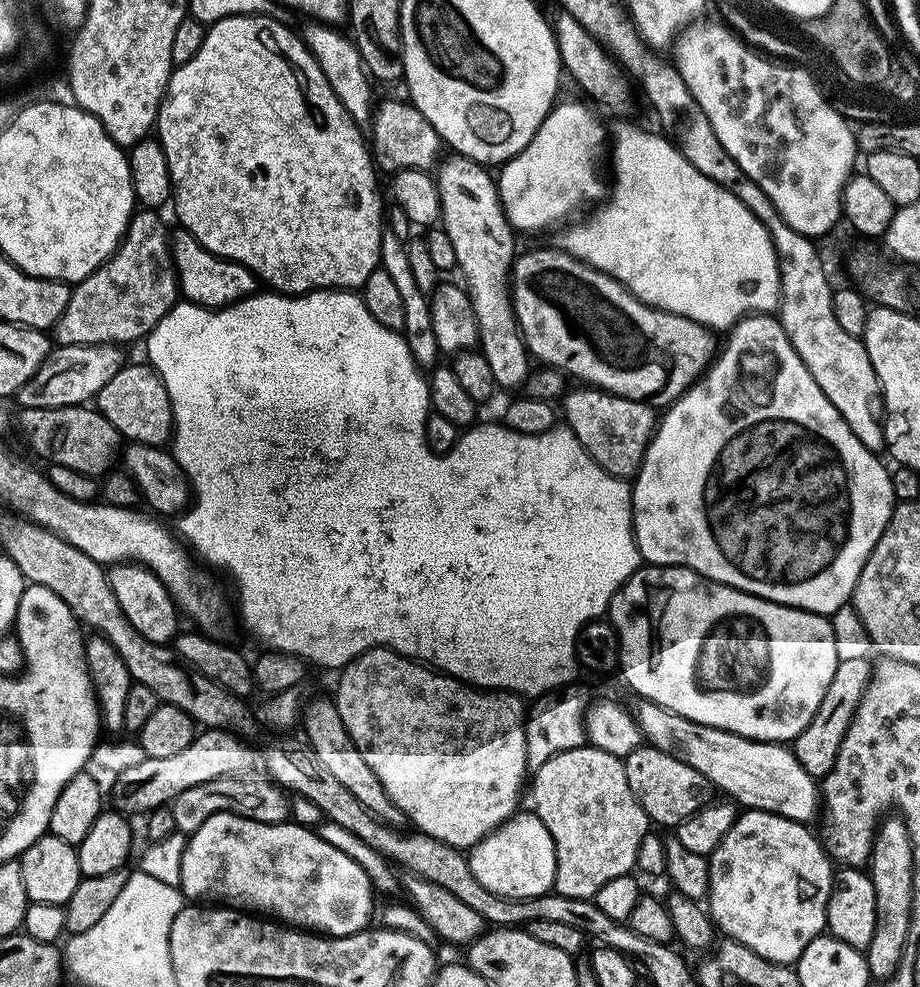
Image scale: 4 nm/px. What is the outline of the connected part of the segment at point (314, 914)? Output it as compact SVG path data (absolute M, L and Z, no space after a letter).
M219 812L206 818L206 822L187 837L179 889L192 902L215 902L252 914L267 914L293 928L330 936L349 936L365 931L372 916L374 897L372 883L362 866L358 866L354 858L342 854L342 850L330 846L330 842L322 842L311 827L295 822L267 824L238 816L235 812Z

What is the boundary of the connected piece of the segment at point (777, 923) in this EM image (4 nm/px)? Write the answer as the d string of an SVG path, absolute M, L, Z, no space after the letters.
M744 810L737 815L734 826L722 838L708 862L710 882L706 908L721 933L729 941L754 950L775 964L795 965L802 950L825 931L828 922L828 899L834 883L834 864L823 843L807 832L805 825L773 812Z

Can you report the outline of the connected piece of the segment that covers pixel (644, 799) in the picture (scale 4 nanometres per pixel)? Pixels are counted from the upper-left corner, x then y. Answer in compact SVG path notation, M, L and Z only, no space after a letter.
M641 746L634 749L629 756L623 757L623 762L626 782L630 782L634 798L638 798L653 825L678 826L698 809L713 803L714 789L706 774L698 774L694 766L682 762L677 756L671 756L651 746Z

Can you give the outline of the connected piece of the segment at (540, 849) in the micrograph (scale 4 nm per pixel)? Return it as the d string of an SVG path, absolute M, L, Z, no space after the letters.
M521 811L485 836L468 856L474 878L499 896L530 898L553 891L556 882L556 847L550 830L531 811Z

